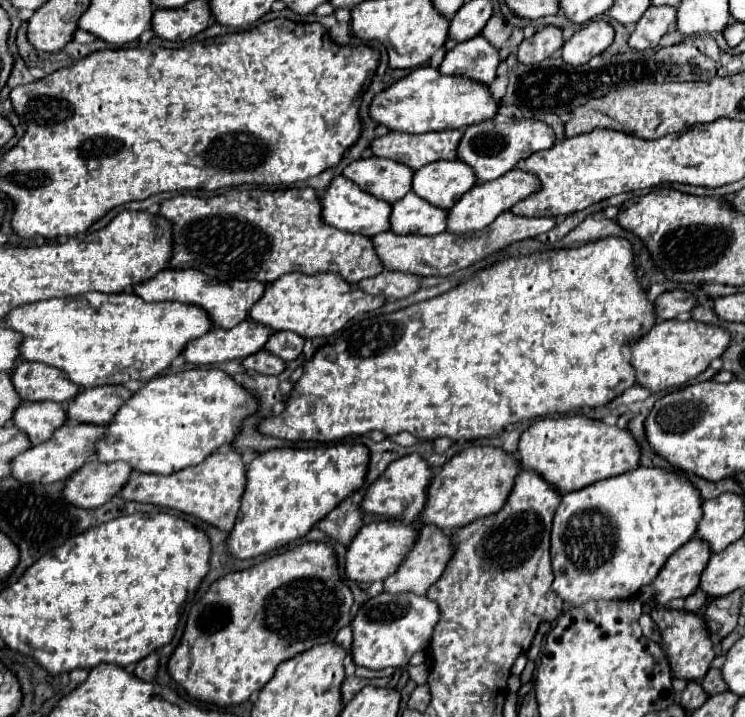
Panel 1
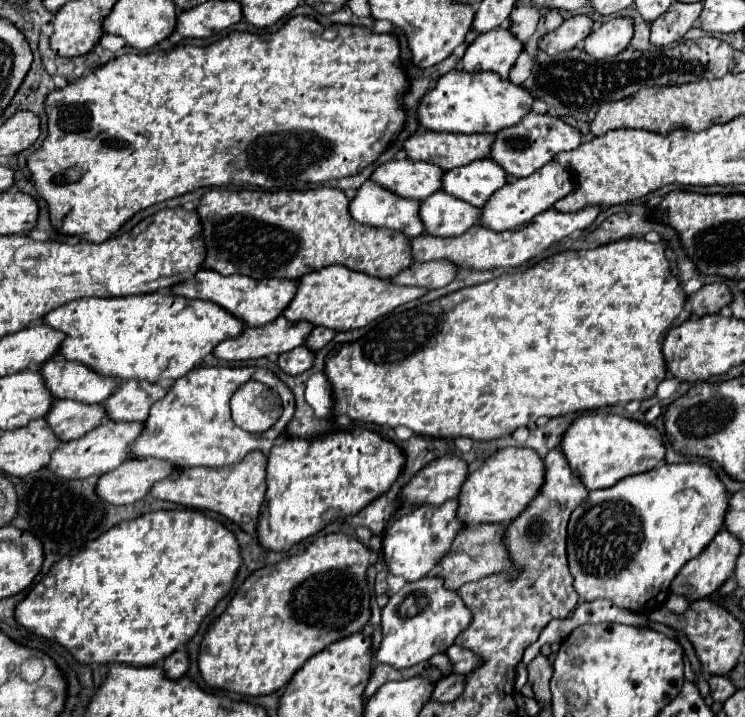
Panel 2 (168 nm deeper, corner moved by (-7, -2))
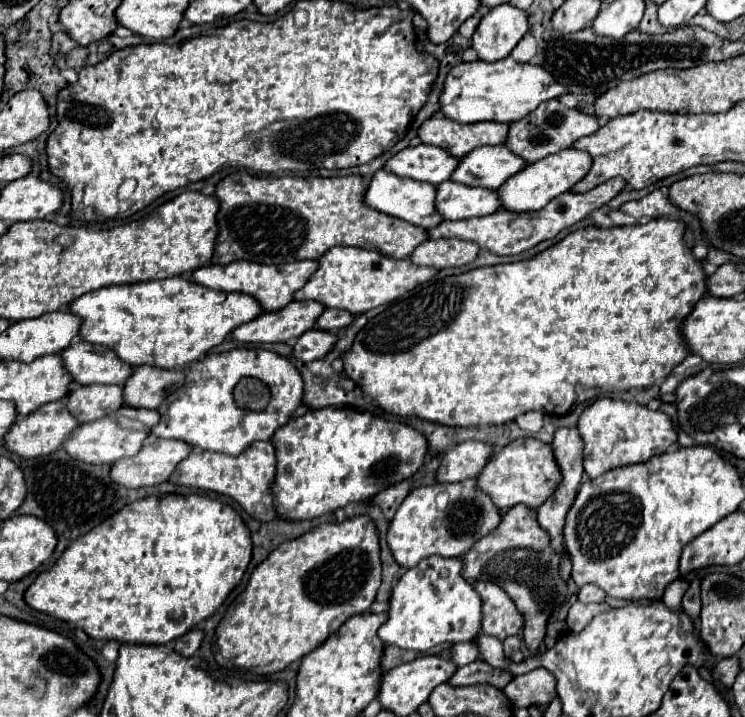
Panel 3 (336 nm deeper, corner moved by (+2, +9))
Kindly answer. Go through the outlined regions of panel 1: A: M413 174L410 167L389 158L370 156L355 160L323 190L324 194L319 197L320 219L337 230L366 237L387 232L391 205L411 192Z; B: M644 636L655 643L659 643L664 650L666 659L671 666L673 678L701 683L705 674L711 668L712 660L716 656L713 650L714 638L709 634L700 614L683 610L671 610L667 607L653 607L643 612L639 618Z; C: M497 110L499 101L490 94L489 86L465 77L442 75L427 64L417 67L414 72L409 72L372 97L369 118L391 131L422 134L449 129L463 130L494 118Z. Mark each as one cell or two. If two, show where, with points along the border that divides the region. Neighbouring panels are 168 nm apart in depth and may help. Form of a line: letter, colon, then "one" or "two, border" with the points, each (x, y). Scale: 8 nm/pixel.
A: two, border (341, 175), (356, 183), (364, 191), (368, 191), (379, 199), (383, 199), (390, 205)
B: two, border (648, 611), (648, 615), (659, 634), (659, 642)
C: one

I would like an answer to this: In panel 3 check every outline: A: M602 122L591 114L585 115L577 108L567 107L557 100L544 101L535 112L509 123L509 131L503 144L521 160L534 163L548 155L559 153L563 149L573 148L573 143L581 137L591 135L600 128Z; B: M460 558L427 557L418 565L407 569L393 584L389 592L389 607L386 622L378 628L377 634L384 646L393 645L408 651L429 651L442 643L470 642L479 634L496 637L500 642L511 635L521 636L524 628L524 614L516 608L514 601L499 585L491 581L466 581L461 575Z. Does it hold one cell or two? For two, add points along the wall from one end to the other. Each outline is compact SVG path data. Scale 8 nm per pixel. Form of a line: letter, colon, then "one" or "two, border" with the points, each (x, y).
A: one
B: two, border (471, 582), (471, 587), (480, 599), (479, 633)

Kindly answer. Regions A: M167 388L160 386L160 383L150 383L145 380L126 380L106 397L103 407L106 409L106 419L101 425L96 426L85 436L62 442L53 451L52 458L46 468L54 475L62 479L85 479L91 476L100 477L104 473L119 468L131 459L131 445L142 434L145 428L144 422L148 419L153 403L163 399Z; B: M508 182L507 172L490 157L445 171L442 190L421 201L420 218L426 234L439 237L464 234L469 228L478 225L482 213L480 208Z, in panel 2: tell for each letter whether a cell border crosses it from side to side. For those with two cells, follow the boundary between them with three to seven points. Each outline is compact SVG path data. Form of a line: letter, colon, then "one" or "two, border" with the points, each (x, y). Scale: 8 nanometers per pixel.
A: two, border (106, 419), (120, 422), (135, 420), (143, 423)
B: two, border (442, 190), (461, 199), (479, 208)

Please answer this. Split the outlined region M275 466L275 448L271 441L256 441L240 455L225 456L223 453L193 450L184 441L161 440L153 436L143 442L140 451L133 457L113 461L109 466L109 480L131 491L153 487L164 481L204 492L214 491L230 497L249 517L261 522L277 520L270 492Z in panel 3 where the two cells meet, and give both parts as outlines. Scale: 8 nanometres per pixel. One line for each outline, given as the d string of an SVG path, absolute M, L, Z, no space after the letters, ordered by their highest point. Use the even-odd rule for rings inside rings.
M156 436L148 437L136 455L111 463L109 480L112 480L113 484L118 484L131 491L153 487L167 481L180 460L185 459L191 452L193 452L193 448L189 448L189 445L185 444L184 441L161 440L157 439Z
M256 441L246 447L240 455L225 456L217 452L193 450L185 459L180 460L167 481L171 484L198 490L214 491L236 501L249 517L258 522L277 520L270 485L276 469L275 448L271 441Z

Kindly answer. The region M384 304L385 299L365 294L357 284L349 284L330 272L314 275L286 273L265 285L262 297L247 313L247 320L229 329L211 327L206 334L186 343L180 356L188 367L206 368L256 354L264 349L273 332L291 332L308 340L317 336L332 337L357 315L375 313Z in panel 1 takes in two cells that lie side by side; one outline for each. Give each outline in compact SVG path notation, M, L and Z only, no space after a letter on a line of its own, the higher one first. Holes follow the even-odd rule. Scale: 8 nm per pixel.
M291 272L265 285L262 297L252 305L247 319L274 332L291 332L310 340L317 336L332 337L357 315L375 313L384 304L385 299L365 294L357 284L349 284L336 274Z
M249 319L239 322L229 329L211 327L206 334L186 343L180 356L188 367L206 368L215 363L247 358L264 349L264 344L274 331L264 325L258 325Z

